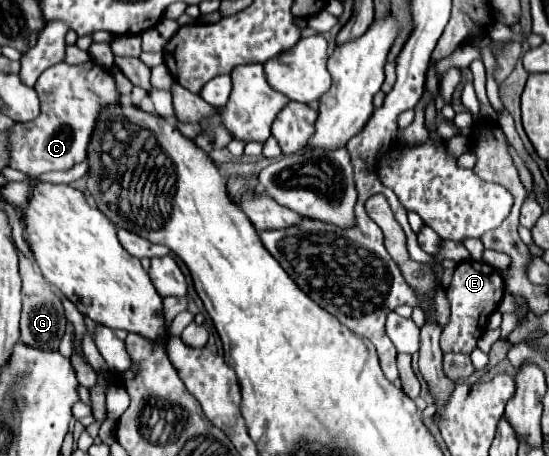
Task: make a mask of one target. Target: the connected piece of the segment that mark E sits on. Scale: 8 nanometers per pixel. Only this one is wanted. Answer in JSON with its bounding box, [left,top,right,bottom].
[441,261,503,355]

